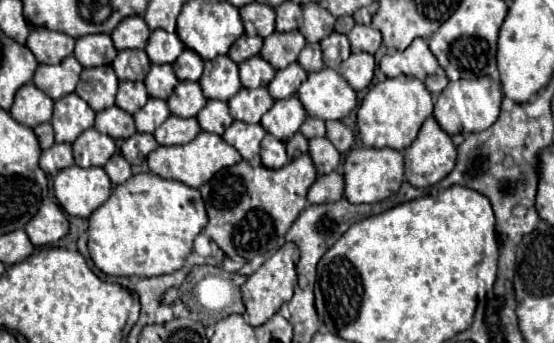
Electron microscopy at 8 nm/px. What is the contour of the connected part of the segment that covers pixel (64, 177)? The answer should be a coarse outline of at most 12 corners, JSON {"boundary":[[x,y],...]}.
{"boundary":[[72,165],[54,177],[54,195],[72,217],[110,197],[102,167]]}

